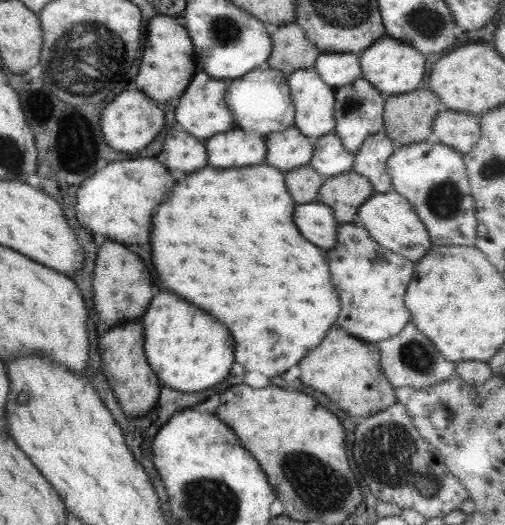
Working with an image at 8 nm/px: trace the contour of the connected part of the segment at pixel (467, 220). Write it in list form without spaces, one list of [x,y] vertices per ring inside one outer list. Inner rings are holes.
[[[427,139],[402,145],[387,159],[386,173],[391,177],[391,190],[407,199],[424,224],[431,244],[473,247],[477,242],[475,203],[470,197],[462,153]]]

